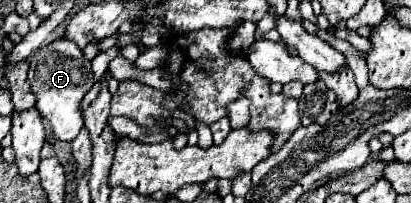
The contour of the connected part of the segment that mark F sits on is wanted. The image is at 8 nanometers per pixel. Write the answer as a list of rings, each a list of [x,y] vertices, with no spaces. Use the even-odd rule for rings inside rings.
[[[54,39],[52,43],[40,47],[28,57],[30,71],[28,71],[28,83],[30,91],[36,95],[36,109],[40,117],[48,123],[52,129],[52,135],[60,141],[72,141],[84,127],[82,117],[82,99],[92,87],[92,65],[82,55],[76,43],[68,43],[64,39]]]

